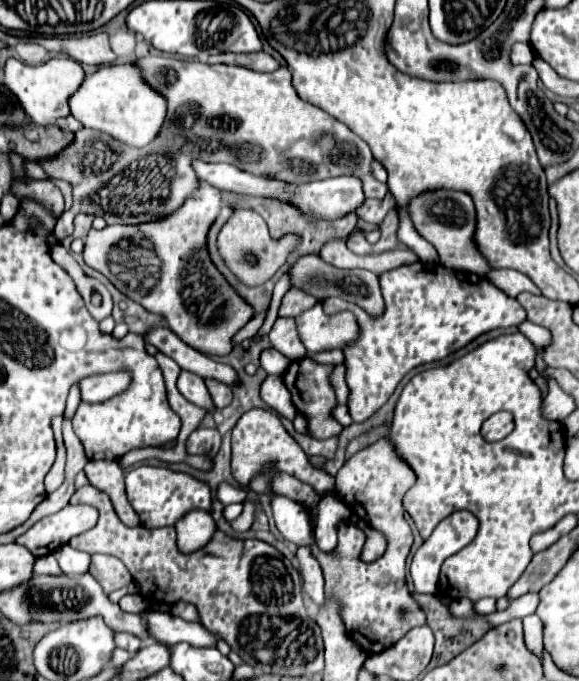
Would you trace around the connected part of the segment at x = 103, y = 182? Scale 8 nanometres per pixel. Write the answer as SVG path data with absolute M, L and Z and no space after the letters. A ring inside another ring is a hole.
M167 56L139 58L137 64L143 68L143 76L167 96L169 114L167 124L159 134L159 144L141 150L127 146L119 148L119 142L109 136L91 132L91 140L99 146L87 156L89 152L75 152L79 146L81 150L83 146L89 146L89 132L83 130L77 134L75 144L61 156L39 162L47 176L67 180L75 184L75 188L83 184L83 192L87 192L87 188L91 188L91 192L103 192L103 188L111 188L115 176L139 172L139 176L143 176L143 188L139 188L139 192L143 192L143 204L139 204L143 212L139 212L139 216L127 216L127 224L155 222L185 204L183 200L197 188L191 184L191 158L227 162L255 176L297 184L355 174L363 176L365 197L383 199L387 194L387 183L375 180L371 174L373 154L369 146L325 110L303 102L291 84L293 76L287 66L271 74L261 74L243 66L211 66L199 60L177 60ZM115 148L119 148L117 156ZM83 160L85 164L95 164L95 168L87 168ZM103 164L111 166L103 168Z

